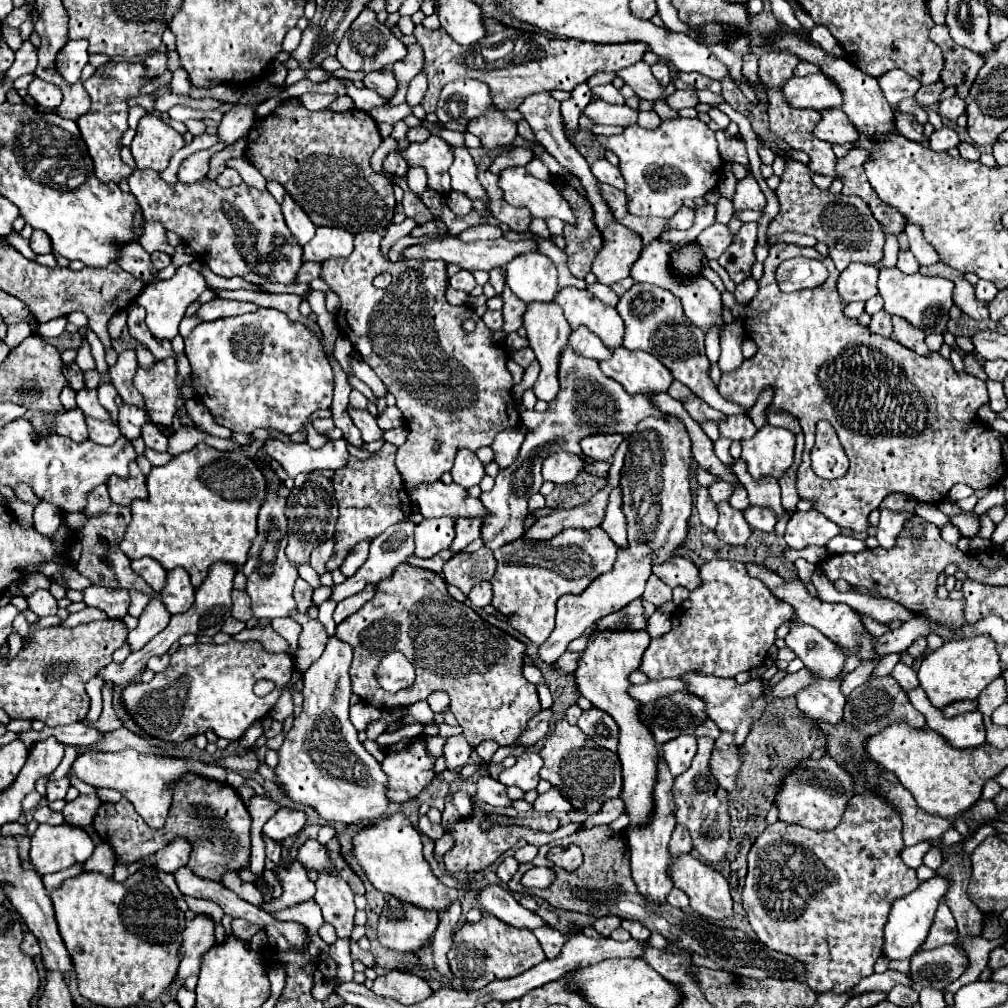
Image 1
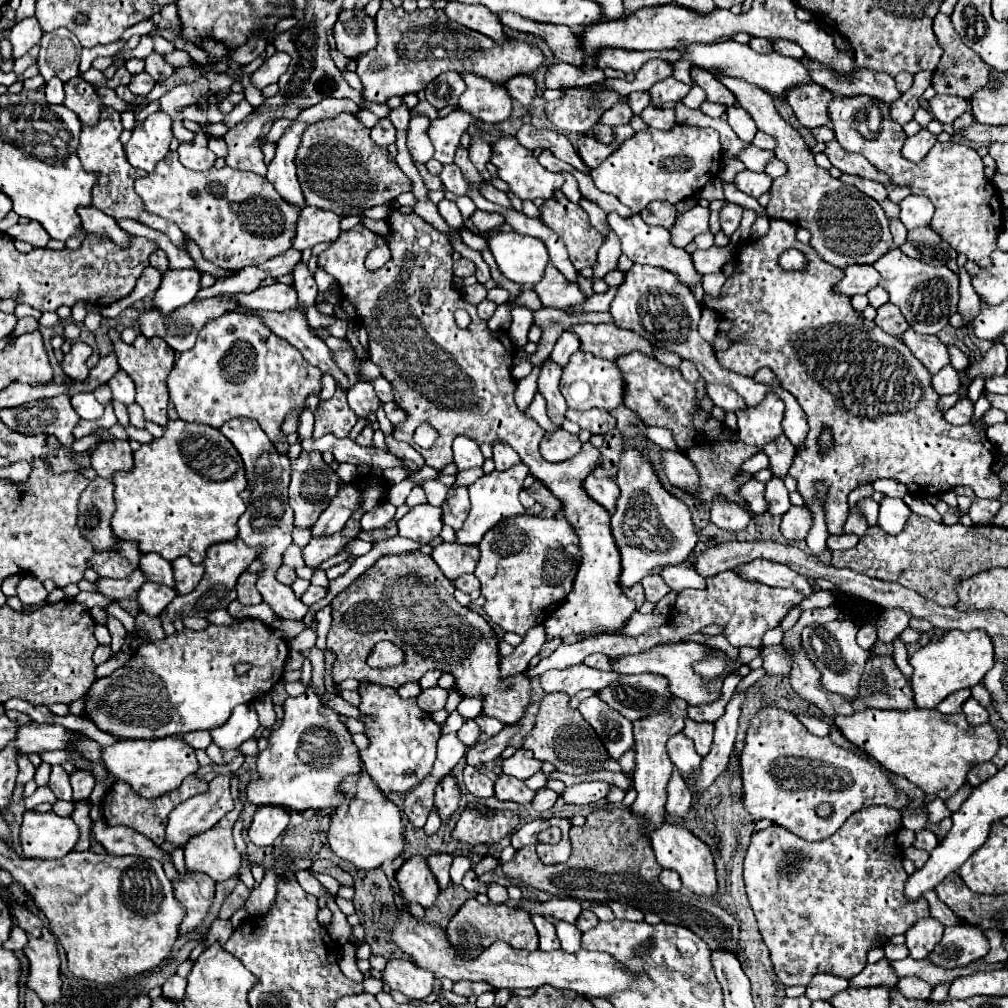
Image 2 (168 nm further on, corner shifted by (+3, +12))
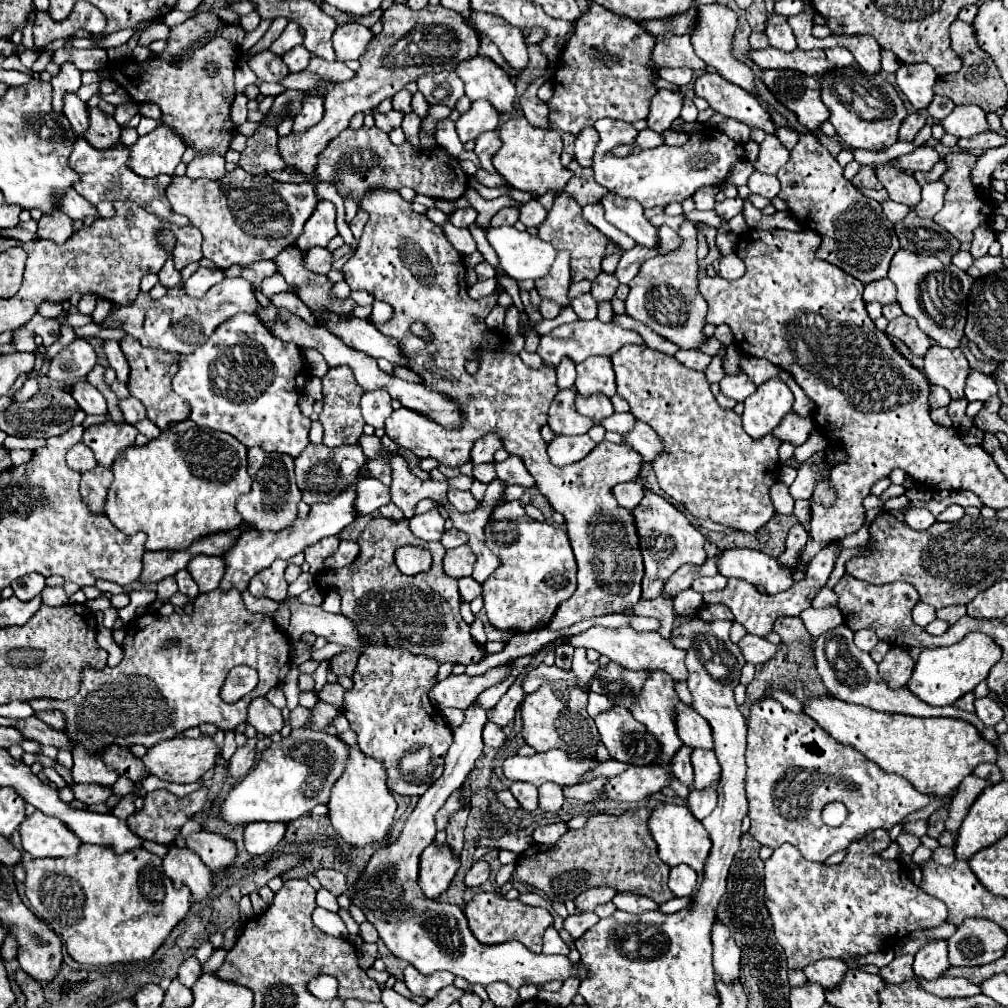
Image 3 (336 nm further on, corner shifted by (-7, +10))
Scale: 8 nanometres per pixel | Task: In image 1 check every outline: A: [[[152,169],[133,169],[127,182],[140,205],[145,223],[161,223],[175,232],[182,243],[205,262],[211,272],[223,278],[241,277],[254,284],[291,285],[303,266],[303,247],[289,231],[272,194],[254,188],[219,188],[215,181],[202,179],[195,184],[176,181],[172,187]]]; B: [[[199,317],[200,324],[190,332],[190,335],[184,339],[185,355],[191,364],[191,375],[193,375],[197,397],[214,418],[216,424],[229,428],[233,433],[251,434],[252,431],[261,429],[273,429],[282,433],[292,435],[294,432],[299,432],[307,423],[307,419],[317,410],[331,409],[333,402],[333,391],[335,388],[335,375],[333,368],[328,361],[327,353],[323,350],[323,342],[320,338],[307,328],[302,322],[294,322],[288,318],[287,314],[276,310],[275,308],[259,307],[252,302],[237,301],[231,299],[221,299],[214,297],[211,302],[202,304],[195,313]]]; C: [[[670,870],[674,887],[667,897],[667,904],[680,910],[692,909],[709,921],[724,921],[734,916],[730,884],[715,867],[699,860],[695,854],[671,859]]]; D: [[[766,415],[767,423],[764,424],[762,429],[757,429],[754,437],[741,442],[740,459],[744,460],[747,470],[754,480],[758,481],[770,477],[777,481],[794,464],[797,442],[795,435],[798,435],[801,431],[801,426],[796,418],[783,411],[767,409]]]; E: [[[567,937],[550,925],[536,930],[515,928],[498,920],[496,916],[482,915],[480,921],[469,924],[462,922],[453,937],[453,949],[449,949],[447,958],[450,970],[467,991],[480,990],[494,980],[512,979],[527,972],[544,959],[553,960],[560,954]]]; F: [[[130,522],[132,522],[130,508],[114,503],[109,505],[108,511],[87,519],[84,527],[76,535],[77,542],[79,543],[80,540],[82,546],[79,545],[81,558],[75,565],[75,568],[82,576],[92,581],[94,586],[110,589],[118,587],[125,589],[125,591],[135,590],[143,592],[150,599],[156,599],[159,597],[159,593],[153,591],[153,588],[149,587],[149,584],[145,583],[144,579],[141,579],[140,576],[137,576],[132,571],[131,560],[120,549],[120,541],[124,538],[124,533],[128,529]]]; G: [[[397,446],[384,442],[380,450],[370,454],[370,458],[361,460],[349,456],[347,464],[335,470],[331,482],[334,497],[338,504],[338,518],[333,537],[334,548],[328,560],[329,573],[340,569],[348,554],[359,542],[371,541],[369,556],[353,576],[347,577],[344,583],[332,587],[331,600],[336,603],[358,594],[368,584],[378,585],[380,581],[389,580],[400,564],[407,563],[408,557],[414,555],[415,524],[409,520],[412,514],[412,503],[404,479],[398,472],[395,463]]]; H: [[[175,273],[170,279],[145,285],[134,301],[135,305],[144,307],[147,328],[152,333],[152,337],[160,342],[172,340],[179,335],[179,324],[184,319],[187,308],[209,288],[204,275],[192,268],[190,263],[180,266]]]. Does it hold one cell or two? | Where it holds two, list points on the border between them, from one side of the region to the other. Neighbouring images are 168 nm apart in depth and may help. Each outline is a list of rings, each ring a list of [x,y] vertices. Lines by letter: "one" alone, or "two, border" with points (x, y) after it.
A: one
B: two, border (258, 308), (238, 315), (201, 321)
C: two, border (675, 888), (677, 887), (685, 894), (689, 900), (690, 907)
D: two, border (766, 423), (788, 428), (795, 434)
E: two, border (533, 930), (533, 935), (539, 943), (545, 958)
F: one
G: two, border (408, 519), (402, 519), (394, 523), (370, 540)
H: one

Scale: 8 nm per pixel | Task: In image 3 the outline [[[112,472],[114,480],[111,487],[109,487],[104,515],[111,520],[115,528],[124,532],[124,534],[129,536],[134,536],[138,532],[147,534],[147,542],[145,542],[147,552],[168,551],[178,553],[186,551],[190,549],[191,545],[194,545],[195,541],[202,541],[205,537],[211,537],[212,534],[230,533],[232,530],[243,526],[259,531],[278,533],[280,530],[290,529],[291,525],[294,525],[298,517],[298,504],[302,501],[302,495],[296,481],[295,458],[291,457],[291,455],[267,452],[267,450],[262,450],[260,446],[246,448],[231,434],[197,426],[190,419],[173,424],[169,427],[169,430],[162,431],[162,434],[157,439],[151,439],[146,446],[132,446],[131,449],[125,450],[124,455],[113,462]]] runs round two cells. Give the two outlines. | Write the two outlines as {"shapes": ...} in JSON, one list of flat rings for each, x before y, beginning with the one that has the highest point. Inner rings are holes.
{"shapes":[[[190,419,173,424,146,446,132,446,125,450,123,456,115,459,112,466,114,480,109,487,104,515,124,534,147,534,147,552,178,553,190,549,195,541,202,541,212,534,230,533,245,526,236,504,239,497,252,489,247,449,231,434,197,426]],[[260,446,247,449,248,474,252,479,252,489,239,497,236,509,245,526,259,531,278,533,290,529,298,517,298,504,302,501,295,473,295,458,289,454,267,452]]]}

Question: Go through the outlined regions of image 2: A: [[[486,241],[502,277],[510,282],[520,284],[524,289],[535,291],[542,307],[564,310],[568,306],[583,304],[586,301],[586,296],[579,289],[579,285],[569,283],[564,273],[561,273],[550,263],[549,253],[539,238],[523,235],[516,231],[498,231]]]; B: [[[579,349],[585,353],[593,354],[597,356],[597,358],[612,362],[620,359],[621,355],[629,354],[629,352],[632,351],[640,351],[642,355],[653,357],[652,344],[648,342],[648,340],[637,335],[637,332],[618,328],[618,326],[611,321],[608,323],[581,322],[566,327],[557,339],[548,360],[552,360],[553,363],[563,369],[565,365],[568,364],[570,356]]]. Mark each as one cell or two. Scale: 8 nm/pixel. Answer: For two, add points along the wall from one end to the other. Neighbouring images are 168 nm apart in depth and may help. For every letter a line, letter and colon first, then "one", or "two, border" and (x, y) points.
A: two, border (549, 263), (544, 268), (543, 275), (532, 288)
B: two, border (565, 330), (570, 330), (576, 335), (580, 348)

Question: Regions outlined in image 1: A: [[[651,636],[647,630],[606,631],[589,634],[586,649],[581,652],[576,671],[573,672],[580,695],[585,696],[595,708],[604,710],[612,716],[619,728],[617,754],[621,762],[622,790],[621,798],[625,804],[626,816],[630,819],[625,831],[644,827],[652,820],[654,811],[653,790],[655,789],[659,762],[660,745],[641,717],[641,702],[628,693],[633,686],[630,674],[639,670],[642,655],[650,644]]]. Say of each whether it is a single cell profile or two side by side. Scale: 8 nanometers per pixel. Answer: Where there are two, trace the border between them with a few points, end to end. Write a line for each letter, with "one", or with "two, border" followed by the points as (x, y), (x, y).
A: one

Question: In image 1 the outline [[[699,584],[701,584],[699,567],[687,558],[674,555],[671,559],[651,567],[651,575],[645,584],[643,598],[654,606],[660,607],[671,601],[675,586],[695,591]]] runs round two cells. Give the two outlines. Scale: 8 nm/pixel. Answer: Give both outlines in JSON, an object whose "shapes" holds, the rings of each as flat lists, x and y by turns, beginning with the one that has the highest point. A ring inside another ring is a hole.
{"shapes":[[[678,555,671,556,671,559,661,564,655,564,651,567,651,574,658,576,672,589,675,586,682,586,689,591,695,591,701,584,699,567,695,566,691,560]],[[651,574,645,584,645,589,643,592,643,598,656,607,664,603,668,603,672,599,673,589,664,584,658,576]]]}

